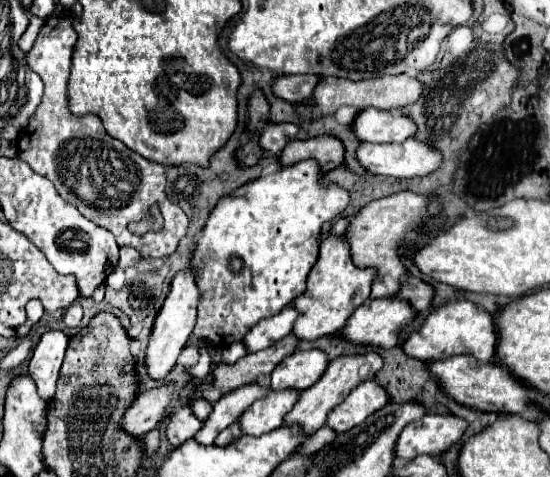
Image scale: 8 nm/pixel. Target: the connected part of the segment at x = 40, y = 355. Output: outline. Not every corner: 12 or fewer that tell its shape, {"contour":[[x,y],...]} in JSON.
{"contour":[[61,330],[41,336],[29,360],[37,394],[55,396],[69,338]]}

